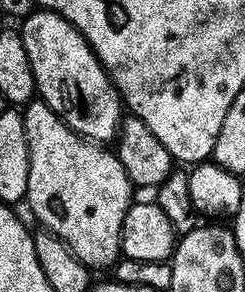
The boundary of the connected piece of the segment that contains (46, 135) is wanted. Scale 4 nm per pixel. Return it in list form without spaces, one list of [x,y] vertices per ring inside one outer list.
[[[33,99],[23,106],[24,126],[26,127],[26,143],[30,159],[30,179],[26,206],[36,216],[41,230],[54,234],[83,265],[115,266],[121,256],[120,236],[126,211],[134,204],[134,186],[126,175],[122,163],[115,152],[103,144],[89,141],[87,137],[79,137],[66,122],[46,102]]]

